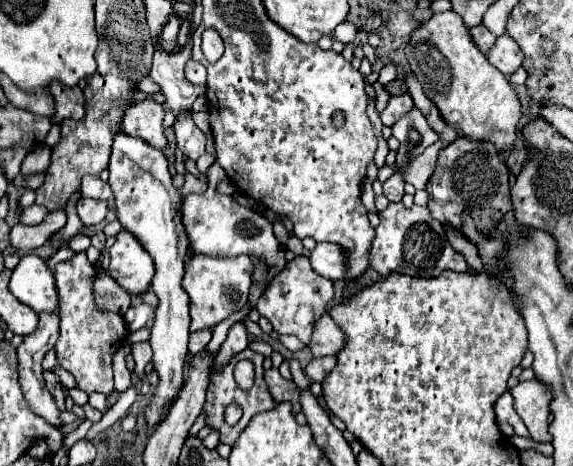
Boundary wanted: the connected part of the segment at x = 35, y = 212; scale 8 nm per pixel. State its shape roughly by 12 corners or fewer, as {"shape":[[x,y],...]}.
{"shape":[[33,204],[23,210],[23,224],[41,224],[49,214],[45,206]]}

